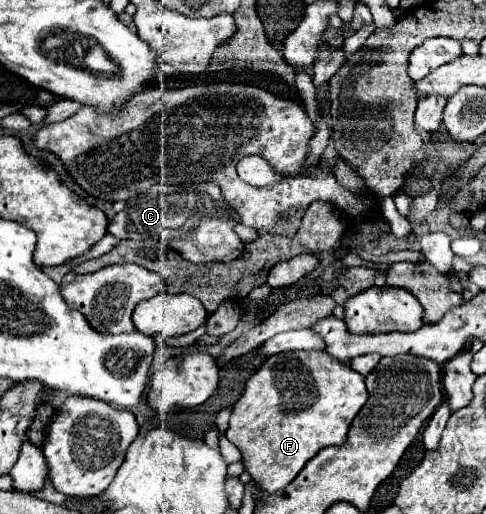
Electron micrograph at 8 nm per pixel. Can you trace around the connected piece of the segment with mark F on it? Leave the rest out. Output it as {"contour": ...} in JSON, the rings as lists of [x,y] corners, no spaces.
{"contour":[[[287,351],[271,355],[259,371],[247,381],[245,393],[233,405],[227,439],[241,451],[245,471],[267,493],[285,489],[321,449],[329,445],[341,445],[347,439],[351,421],[367,401],[367,389],[363,377],[349,365],[333,359],[323,351]]]}

